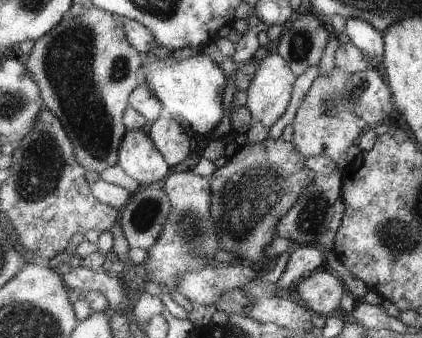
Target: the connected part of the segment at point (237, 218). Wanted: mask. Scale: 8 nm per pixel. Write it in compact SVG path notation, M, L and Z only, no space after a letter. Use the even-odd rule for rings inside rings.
M272 138L262 143L247 143L218 168L218 171L211 177L212 185L212 221L218 229L218 239L222 249L234 253L240 260L252 261L257 265L268 262L266 249L274 243L278 237L278 225L296 201L302 197L302 191L314 183L316 172L304 165L306 157L298 151L298 147L292 141L284 141L282 138Z

